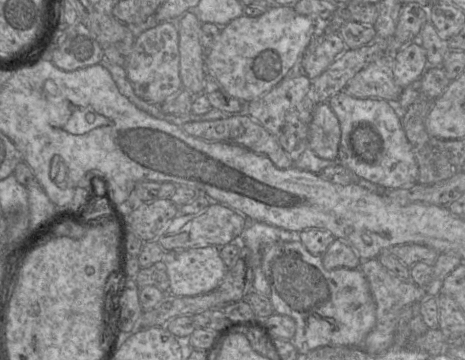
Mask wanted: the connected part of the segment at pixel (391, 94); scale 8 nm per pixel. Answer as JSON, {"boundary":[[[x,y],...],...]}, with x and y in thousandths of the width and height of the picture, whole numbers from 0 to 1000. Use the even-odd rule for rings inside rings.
{"boundary":[[[822,156],[766,203],[735,253],[770,272],[854,281],[867,247],[852,231],[845,156]]]}

